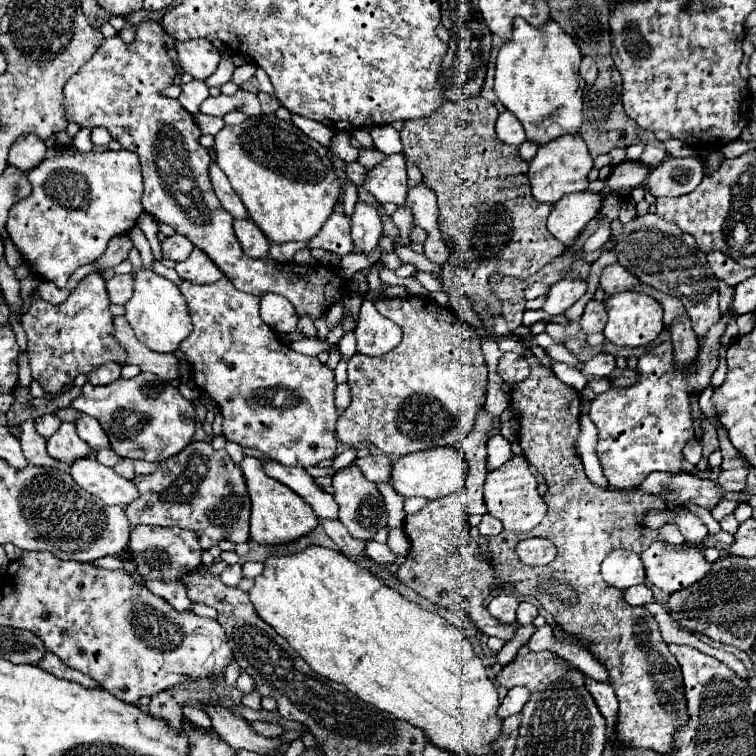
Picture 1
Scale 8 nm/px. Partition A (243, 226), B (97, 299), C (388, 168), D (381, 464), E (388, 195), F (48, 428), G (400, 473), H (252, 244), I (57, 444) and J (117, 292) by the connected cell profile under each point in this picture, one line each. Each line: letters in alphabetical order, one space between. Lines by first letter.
A H
B
C E
D
F
G
I
J

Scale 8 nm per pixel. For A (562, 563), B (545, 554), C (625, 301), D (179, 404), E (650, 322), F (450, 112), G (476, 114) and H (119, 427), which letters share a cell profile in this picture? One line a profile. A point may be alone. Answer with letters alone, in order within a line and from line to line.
A
B
C E
D H
F G

